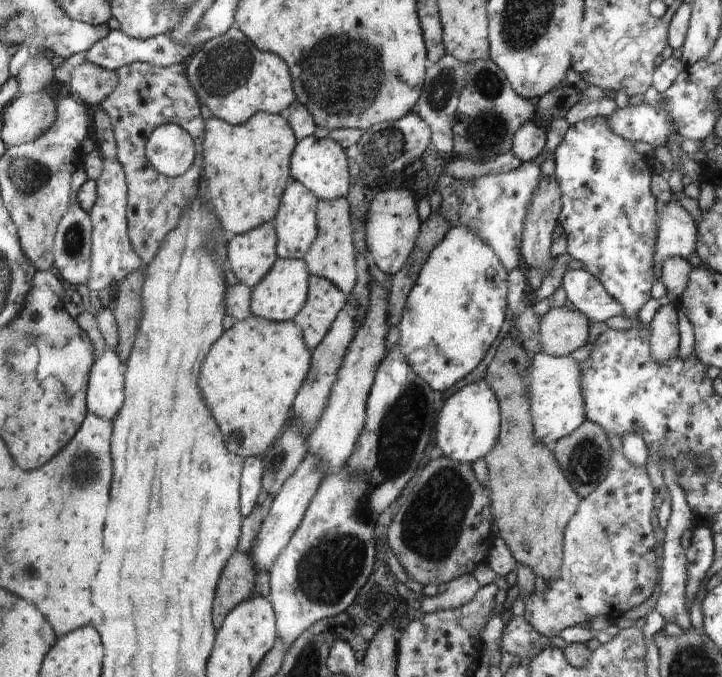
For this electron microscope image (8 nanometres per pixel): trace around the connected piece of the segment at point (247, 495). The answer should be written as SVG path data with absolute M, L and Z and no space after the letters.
M261 457L245 458L244 468L239 480L240 512L244 518L254 510L262 484L264 462Z

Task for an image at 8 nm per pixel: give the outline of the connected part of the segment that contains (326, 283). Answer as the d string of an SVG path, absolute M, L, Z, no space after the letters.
M311 275L307 302L293 321L300 330L304 330L303 337L308 338L308 346L312 346L312 350L318 349L324 341L340 310L347 304L347 297L327 278Z

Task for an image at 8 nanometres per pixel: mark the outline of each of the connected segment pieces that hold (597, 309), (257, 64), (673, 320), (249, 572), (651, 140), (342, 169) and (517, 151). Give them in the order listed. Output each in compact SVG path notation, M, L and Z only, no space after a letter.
M584 268L566 270L561 284L568 300L576 310L587 315L589 320L600 322L614 316L624 316L624 308Z
M235 25L224 34L208 40L204 46L199 47L186 60L188 78L191 86L199 95L200 102L212 112L212 116L221 118L233 125L243 125L259 111L280 115L294 102L294 90L292 90L292 78L289 68L283 58L268 51L261 51L259 47Z
M673 303L662 305L655 313L652 321L648 325L651 331L651 354L652 358L656 358L660 364L668 362L674 354L674 350L679 350L680 333L678 332L678 316L677 310Z
M238 550L227 563L228 570L220 578L220 598L216 598L216 630L228 612L255 595L256 573L250 555Z
M642 103L617 108L612 116L606 117L606 122L620 138L632 143L647 142L655 149L665 146L674 132L674 121L670 117L664 109Z
M312 135L300 140L290 158L290 172L293 180L303 183L321 199L334 200L346 197L348 194L348 186L350 186L348 158L340 143L329 136L319 139Z
M535 120L524 123L513 138L512 154L518 157L522 163L534 160L544 150L546 129Z

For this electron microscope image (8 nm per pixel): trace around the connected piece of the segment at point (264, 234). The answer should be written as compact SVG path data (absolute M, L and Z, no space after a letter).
M272 221L248 233L229 236L227 263L240 283L253 287L262 282L274 262L278 260L277 242Z

